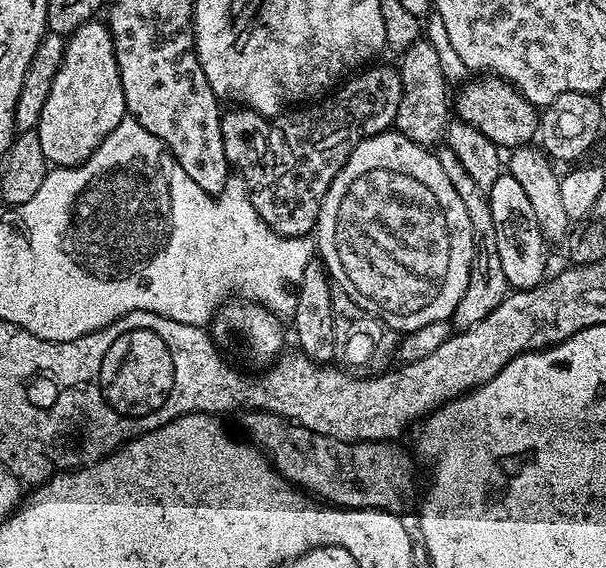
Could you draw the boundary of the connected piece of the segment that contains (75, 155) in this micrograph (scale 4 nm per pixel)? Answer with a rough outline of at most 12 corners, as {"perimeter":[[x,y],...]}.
{"perimeter":[[111,31],[67,40],[37,131],[85,163],[126,115]]}

